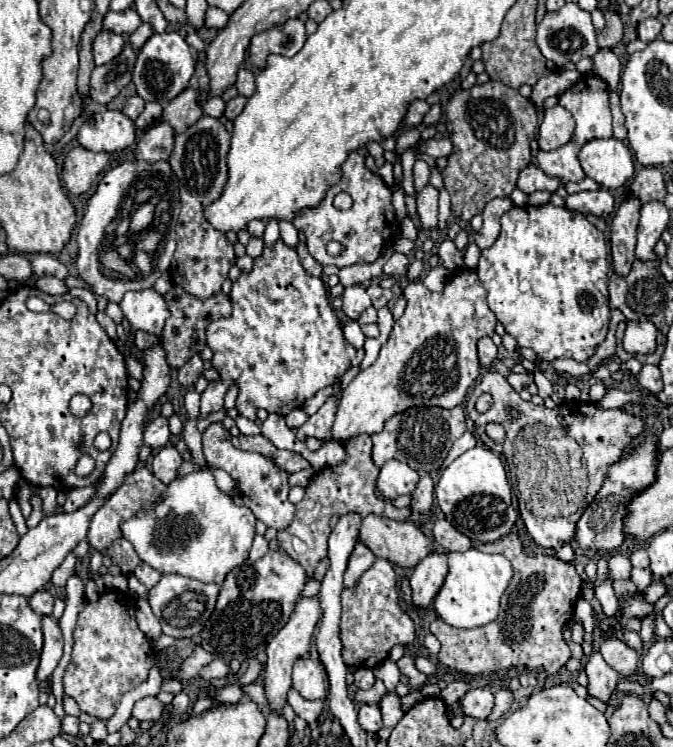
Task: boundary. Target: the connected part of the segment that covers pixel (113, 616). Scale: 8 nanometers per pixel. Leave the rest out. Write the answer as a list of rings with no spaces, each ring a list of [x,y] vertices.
[[[117,591],[103,593],[95,603],[87,603],[73,629],[73,655],[65,669],[65,695],[73,697],[79,709],[97,719],[109,719],[123,693],[141,685],[153,667],[153,649],[135,623],[133,601]]]

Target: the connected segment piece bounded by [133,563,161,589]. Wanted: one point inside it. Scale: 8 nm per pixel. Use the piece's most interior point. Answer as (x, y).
(147, 575)

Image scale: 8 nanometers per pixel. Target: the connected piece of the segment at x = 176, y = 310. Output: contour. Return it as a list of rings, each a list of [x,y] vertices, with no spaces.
[[[173,287],[163,297],[167,301],[167,307],[169,307],[171,315],[165,321],[163,335],[161,335],[161,345],[163,345],[163,349],[167,353],[167,363],[177,369],[177,367],[185,365],[195,353],[205,349],[205,327],[211,321],[219,319],[219,317],[229,317],[231,315],[231,301],[223,291],[219,291],[219,293],[215,293],[215,295],[207,297],[207,299],[199,299],[199,297],[189,295],[181,287]]]

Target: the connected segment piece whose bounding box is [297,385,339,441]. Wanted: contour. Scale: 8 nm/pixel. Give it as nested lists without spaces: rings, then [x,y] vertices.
[[[335,385],[335,391],[329,397],[329,401],[315,415],[311,415],[305,425],[301,425],[297,429],[299,441],[307,441],[309,437],[315,437],[319,441],[331,441],[333,439],[331,427],[333,427],[335,411],[337,411],[337,395],[339,395],[339,385]]]

